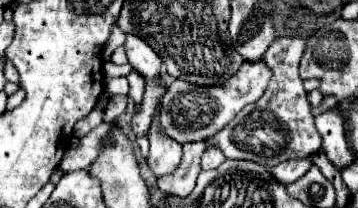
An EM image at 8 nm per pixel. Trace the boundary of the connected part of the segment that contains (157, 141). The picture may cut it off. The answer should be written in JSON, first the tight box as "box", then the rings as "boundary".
{"box":[148,104,182,176],"boundary":[[[160,104],[156,106],[148,140],[150,140],[148,166],[154,172],[154,176],[164,176],[174,172],[174,168],[180,164],[182,158],[182,146],[176,144],[176,140],[172,140],[170,136],[164,136],[164,132],[160,132]]]}

